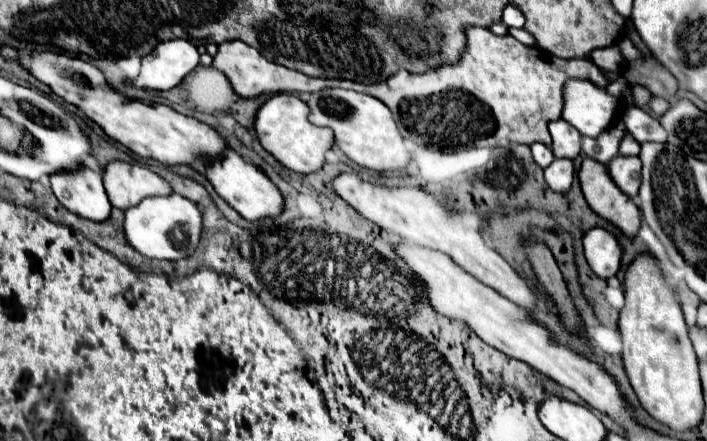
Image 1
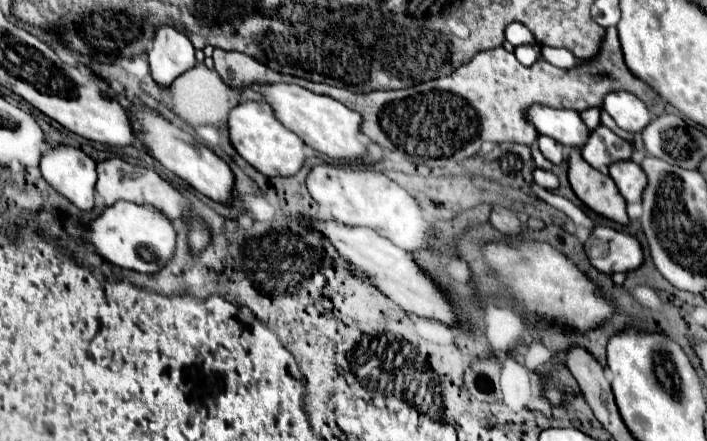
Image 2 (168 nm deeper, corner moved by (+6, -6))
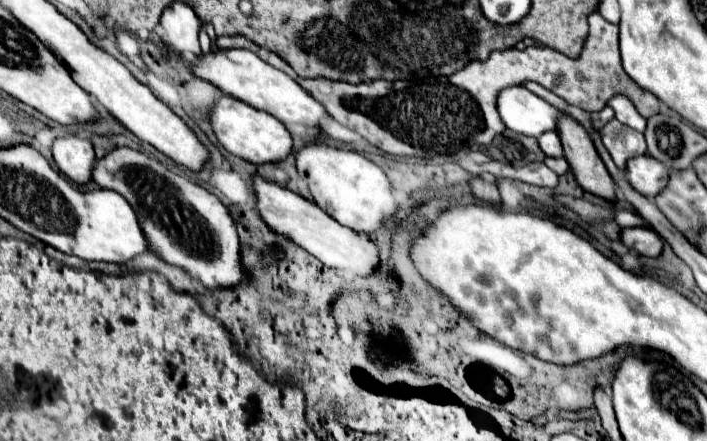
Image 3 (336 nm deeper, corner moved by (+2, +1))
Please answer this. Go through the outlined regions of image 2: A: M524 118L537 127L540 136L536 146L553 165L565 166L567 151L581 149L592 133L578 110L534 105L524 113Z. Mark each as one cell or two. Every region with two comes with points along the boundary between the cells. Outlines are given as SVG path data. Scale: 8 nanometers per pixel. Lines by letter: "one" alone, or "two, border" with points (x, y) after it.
A: two, border (540, 135), (549, 135), (561, 143), (567, 150)

